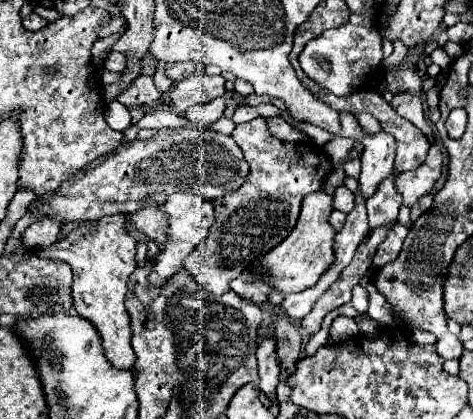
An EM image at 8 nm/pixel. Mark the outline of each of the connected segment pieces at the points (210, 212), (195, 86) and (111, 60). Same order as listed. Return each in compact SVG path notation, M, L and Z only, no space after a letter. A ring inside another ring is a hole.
M172 193L166 201L166 205L162 205L162 209L168 213L168 241L162 247L162 255L156 257L156 265L150 273L150 281L152 285L162 285L166 283L184 263L184 259L188 257L188 253L206 237L208 229L214 223L214 205L212 201L206 201L194 193Z
M202 71L182 79L180 83L176 83L170 91L170 97L172 97L172 103L174 103L174 111L182 113L186 111L188 107L194 107L194 105L202 105L202 103L210 103L212 99L224 95L224 77L222 75L206 75Z
M112 51L104 63L104 67L108 71L124 71L126 65L128 65L128 57L124 57L124 53L120 53L120 51Z

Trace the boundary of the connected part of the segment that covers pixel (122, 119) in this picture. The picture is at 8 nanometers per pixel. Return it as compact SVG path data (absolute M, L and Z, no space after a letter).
M112 101L108 105L108 109L106 109L106 121L108 121L108 125L114 131L126 131L132 125L128 109L122 103L118 103L118 101Z

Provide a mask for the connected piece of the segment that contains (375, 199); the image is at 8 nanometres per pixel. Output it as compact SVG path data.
M392 171L392 177L386 177L376 193L368 199L368 221L370 221L370 229L376 229L380 225L390 225L396 221L398 217L398 209L402 205L402 197L400 191L396 189L394 181L396 181L396 171Z

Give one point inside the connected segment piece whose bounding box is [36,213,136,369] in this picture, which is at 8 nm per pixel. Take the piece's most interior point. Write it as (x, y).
(101, 254)

